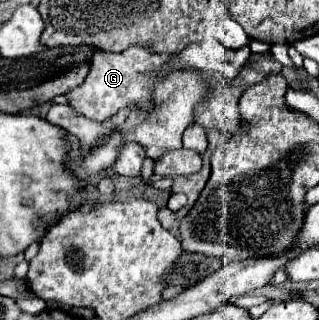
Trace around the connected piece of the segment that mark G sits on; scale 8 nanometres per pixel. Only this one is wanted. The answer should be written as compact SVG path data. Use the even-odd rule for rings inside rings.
M131 46L121 54L113 52L95 52L89 72L89 86L77 86L75 90L67 92L69 106L75 106L77 112L91 120L105 120L111 118L119 108L125 106L149 106L151 94L149 86L153 86L157 80L161 80L167 72L161 72L159 66L169 64L171 56L165 54L151 54L147 48Z

